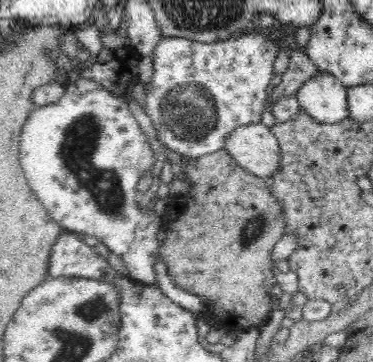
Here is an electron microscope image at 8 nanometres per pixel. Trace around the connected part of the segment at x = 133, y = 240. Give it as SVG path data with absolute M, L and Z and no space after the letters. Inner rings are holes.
M79 76L77 81L66 81L65 95L59 101L36 107L26 121L21 135L21 165L29 179L29 187L37 193L51 219L64 232L98 238L111 253L121 256L132 280L158 287L155 259L160 256L157 231L162 219L153 210L142 210L136 201L139 181L147 171L152 173L155 154L131 114L128 102L111 95L96 81Z

